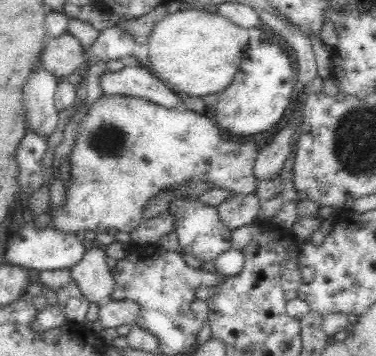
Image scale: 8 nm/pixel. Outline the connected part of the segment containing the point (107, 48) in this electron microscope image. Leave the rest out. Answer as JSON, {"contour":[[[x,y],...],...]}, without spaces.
{"contour":[[[119,24],[111,26],[111,28],[105,28],[105,30],[98,32],[91,52],[84,54],[84,61],[87,61],[89,67],[99,60],[103,60],[106,63],[108,60],[130,62],[133,58],[136,44],[130,32],[121,29]]]}

